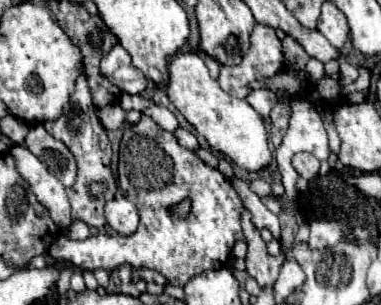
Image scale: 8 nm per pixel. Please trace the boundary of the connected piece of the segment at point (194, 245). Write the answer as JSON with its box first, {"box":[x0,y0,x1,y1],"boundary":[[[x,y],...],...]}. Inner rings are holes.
{"box":[48,113,242,287],"boundary":[[[142,113],[140,121],[126,127],[122,141],[120,141],[120,161],[118,163],[118,183],[124,191],[124,195],[136,203],[138,213],[140,213],[140,225],[136,233],[128,237],[104,237],[104,235],[94,235],[88,237],[86,241],[72,241],[68,237],[58,237],[48,253],[56,259],[68,259],[80,269],[96,271],[96,269],[106,269],[112,271],[114,267],[122,263],[130,263],[132,267],[146,267],[162,273],[170,285],[184,287],[194,275],[202,275],[202,271],[208,269],[220,269],[228,263],[232,247],[236,241],[242,239],[242,229],[240,229],[240,211],[242,211],[242,201],[238,193],[234,191],[232,183],[218,171],[208,167],[192,149],[186,149],[178,143],[176,135],[170,131],[164,131],[148,113]],[[182,199],[190,199],[190,213],[186,217],[180,217],[174,213],[174,207],[182,203]]]}

